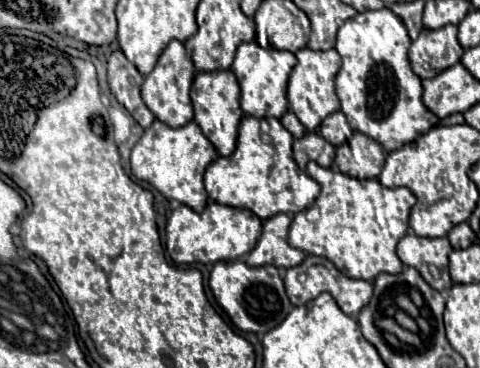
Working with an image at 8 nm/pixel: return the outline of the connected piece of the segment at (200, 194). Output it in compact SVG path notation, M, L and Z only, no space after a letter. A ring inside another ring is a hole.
M155 120L149 128L145 128L141 140L135 144L131 152L131 172L135 178L153 184L167 200L173 198L193 208L195 212L201 212L209 198L203 186L203 172L217 158L219 158L217 150L203 136L201 128L195 122L189 122L179 128L171 128Z

